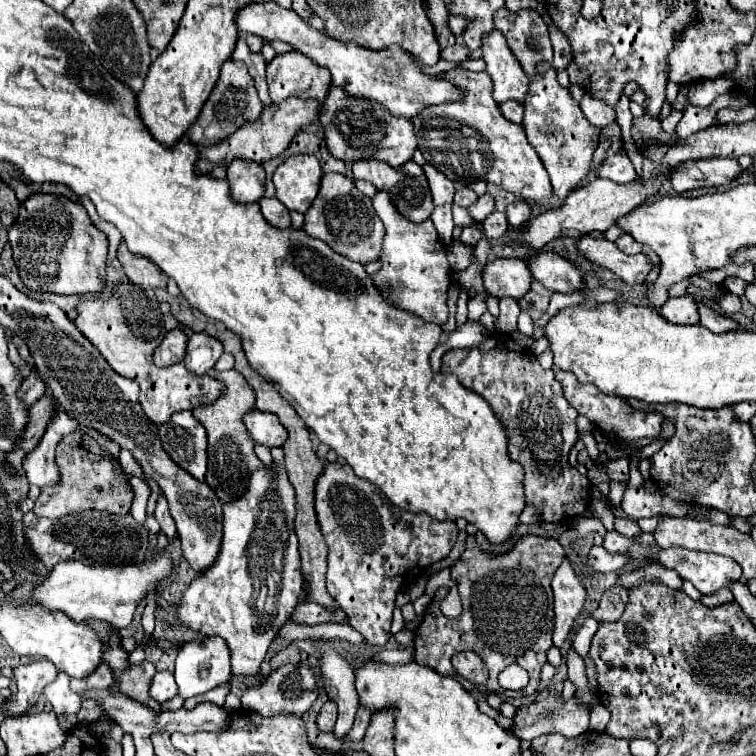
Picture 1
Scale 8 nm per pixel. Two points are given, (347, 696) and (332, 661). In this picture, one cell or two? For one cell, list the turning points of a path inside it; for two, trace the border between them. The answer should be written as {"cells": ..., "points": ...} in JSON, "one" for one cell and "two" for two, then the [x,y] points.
{"cells":"one","points":[[342,678]]}

